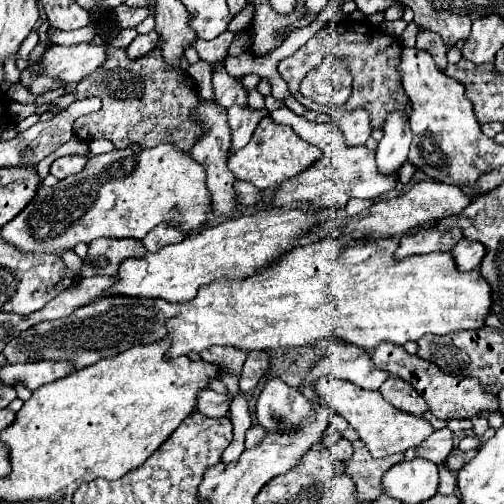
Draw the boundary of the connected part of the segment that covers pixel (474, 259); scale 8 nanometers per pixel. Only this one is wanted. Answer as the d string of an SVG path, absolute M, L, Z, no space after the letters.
M459 240L453 248L453 256L455 256L459 270L469 272L481 264L481 260L485 256L485 246L475 240Z

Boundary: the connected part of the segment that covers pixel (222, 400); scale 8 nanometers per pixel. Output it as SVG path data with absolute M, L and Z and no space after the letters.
M205 390L199 396L197 410L201 410L209 418L223 418L229 414L229 398L223 394L217 394L213 390Z

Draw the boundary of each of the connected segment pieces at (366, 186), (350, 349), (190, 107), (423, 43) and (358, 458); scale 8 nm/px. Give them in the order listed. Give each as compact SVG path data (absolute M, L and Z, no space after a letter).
M285 106L273 110L269 116L277 124L291 126L303 140L317 146L322 151L319 162L315 162L303 174L279 186L279 190L275 192L273 206L311 204L311 208L345 208L349 198L377 198L379 194L395 188L399 172L395 172L395 176L387 176L379 172L377 162L375 162L375 152L369 150L367 146L347 146L343 140L343 132L339 132L339 128L335 128L333 122L313 124L307 118L293 114Z
M333 340L327 344L321 362L309 370L303 386L309 388L321 376L349 380L351 384L365 390L379 390L379 386L389 378L387 372L379 370L373 360L365 356L365 348L343 344L343 340Z
M97 36L93 44L105 46L107 62L93 74L83 78L73 94L75 98L99 96L103 106L99 112L75 120L75 136L85 142L107 138L115 144L115 148L127 148L131 144L151 148L161 142L171 142L183 152L189 152L193 144L205 134L203 126L193 120L193 112L199 106L195 82L175 72L175 68L167 68L159 50L153 50L149 52L149 56L143 56L133 62L125 56L123 48L111 48L105 36Z
M421 30L419 36L417 36L415 48L429 52L429 54L433 56L437 68L439 68L441 72L445 72L445 68L447 68L447 64L449 64L449 62L447 62L447 48L445 48L445 44L443 44L443 40L441 40L439 34L435 34L435 32L431 32L431 30Z
M361 448L361 450L355 450L351 460L343 464L347 468L347 476L355 480L355 494L365 502L373 502L381 496L379 490L381 490L383 474L401 460L403 460L403 454L393 454L377 460L369 454L367 448Z

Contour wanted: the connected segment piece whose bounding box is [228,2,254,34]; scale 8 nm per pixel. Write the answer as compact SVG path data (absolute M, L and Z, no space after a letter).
M247 2L246 7L242 10L241 13L236 15L228 26L228 31L237 34L240 31L246 29L253 17L254 8L251 3Z

